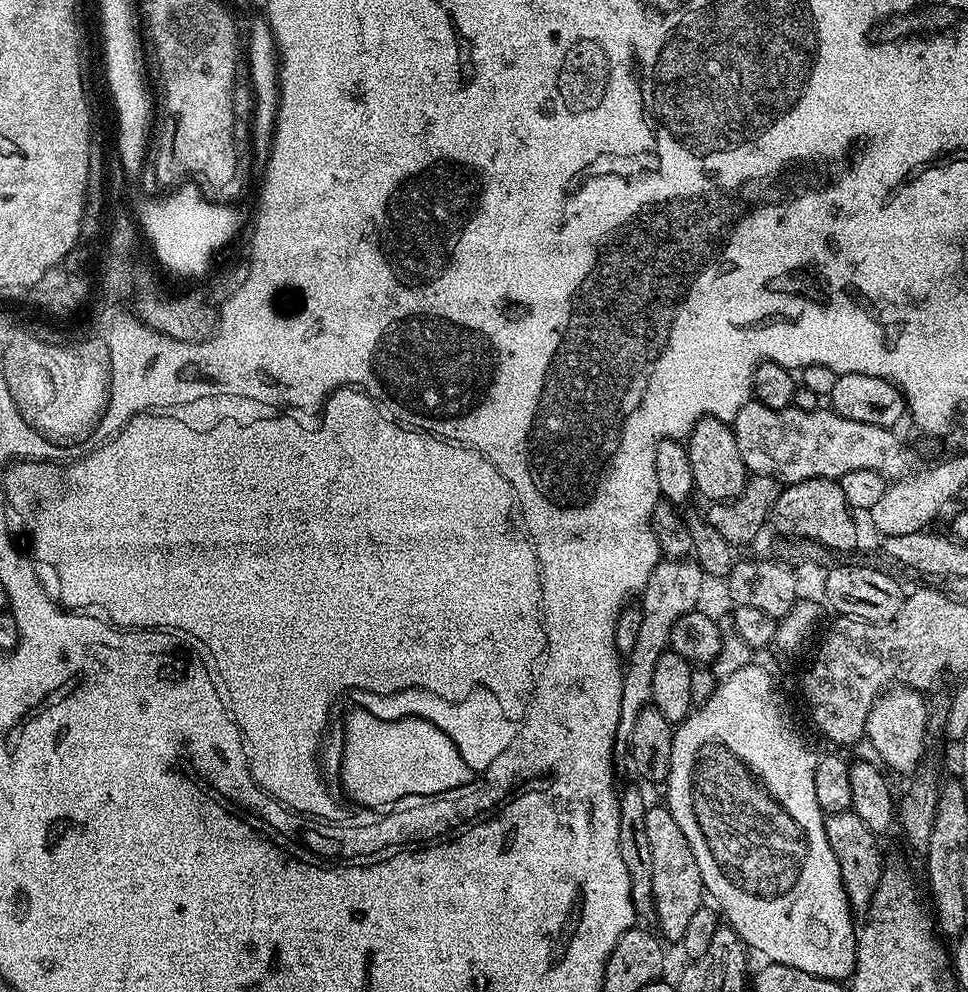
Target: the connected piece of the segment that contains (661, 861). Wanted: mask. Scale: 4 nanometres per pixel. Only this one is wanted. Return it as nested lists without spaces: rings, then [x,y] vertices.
[[[666,806],[649,807],[646,839],[650,841],[650,859],[654,865],[654,924],[660,927],[659,935],[665,941],[679,942],[686,934],[692,916],[705,903],[702,874],[698,870],[698,862],[694,862],[694,850],[690,850],[690,842],[686,842],[686,834],[682,834],[678,822],[674,822],[674,814],[670,814]]]

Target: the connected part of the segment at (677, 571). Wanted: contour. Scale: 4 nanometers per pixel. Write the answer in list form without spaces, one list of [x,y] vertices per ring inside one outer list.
[[[664,558],[654,566],[638,600],[642,610],[642,626],[639,627],[638,640],[634,643],[633,652],[626,657],[626,667],[623,669],[622,706],[616,731],[617,745],[624,746],[629,743],[639,712],[650,704],[654,666],[658,666],[658,658],[662,658],[662,654],[669,651],[674,622],[678,622],[682,614],[697,611],[699,604],[696,603],[704,592],[704,583],[706,583],[705,574],[695,559]]]

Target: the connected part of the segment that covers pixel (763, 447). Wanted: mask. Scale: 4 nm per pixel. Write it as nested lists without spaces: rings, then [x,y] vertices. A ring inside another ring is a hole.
[[[753,398],[738,410],[730,427],[736,435],[738,454],[742,454],[745,469],[758,476],[772,476],[784,486],[806,482],[810,478],[839,481],[840,476],[850,474],[850,470],[874,470],[882,474],[885,480],[895,482],[913,475],[918,468],[915,454],[895,436],[897,433],[893,429],[870,426],[866,422],[854,422],[850,418],[842,418],[837,412],[824,406],[819,406],[812,412],[793,406],[778,410],[771,409]]]

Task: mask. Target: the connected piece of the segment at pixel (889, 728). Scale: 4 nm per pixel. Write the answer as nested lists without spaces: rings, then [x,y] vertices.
[[[894,686],[885,689],[872,703],[867,715],[865,735],[883,762],[896,772],[913,773],[925,757],[924,744],[928,738],[930,710],[917,689]]]

